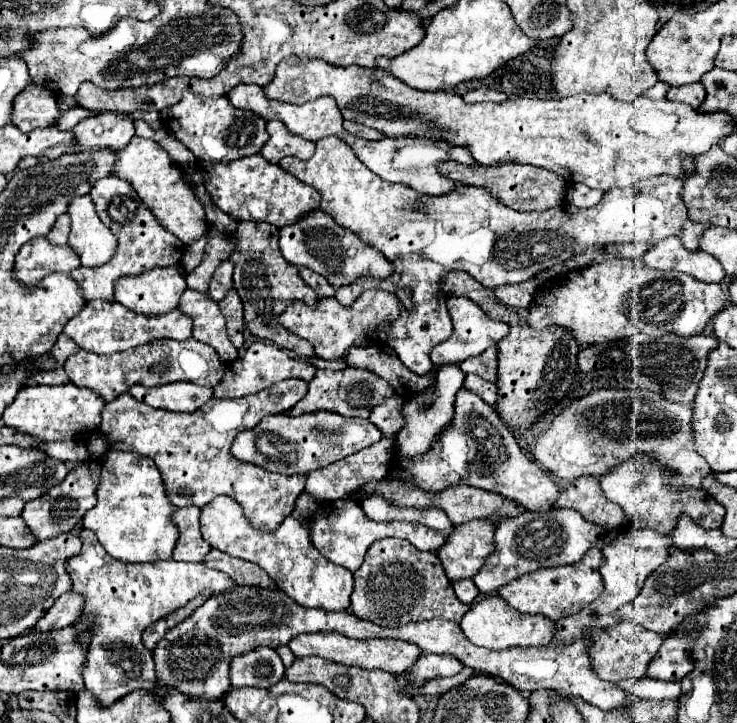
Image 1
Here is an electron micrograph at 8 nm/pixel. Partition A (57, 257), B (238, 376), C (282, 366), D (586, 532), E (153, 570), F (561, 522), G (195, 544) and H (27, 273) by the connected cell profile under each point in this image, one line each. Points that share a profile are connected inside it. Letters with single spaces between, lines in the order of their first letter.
A H
B C
D F
E
G

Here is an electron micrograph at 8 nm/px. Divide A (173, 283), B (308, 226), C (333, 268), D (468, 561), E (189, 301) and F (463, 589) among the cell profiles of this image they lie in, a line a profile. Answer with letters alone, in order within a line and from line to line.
A
B C
D
E
F

